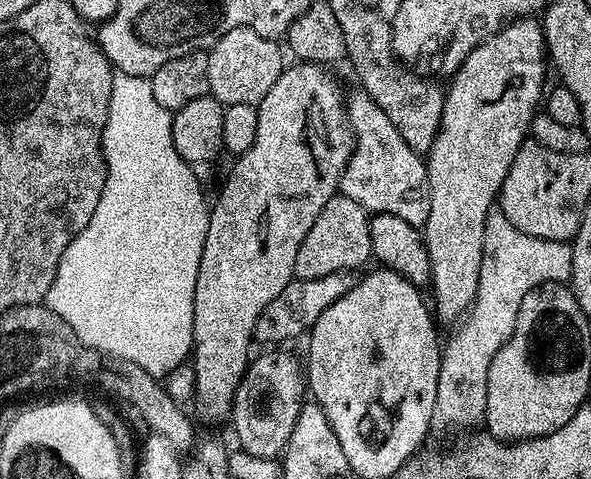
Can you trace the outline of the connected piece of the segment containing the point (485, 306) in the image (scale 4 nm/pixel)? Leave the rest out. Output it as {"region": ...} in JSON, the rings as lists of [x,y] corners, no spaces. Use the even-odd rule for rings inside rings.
{"region":[[[489,213],[484,224],[484,254],[476,298],[471,309],[459,322],[460,330],[442,345],[438,399],[432,416],[432,424],[437,430],[471,430],[483,422],[490,363],[504,345],[504,340],[512,333],[522,299],[534,287],[543,285],[546,281],[564,283],[571,276],[571,244],[526,235],[526,231],[518,231],[518,227],[514,227],[514,223],[510,223],[504,213]]]}

